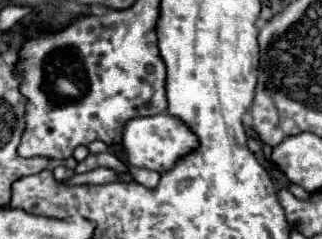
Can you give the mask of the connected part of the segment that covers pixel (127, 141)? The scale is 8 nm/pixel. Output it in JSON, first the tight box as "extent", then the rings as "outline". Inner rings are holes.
{"extent":[121,113,197,173],"outline":[[[161,113],[161,115],[153,115],[153,117],[139,117],[139,119],[127,121],[127,127],[123,129],[121,147],[131,165],[163,173],[163,171],[171,169],[179,157],[193,151],[197,147],[197,139],[195,139],[195,135],[191,135],[189,127],[183,125],[179,119],[175,119],[167,113]]]}

